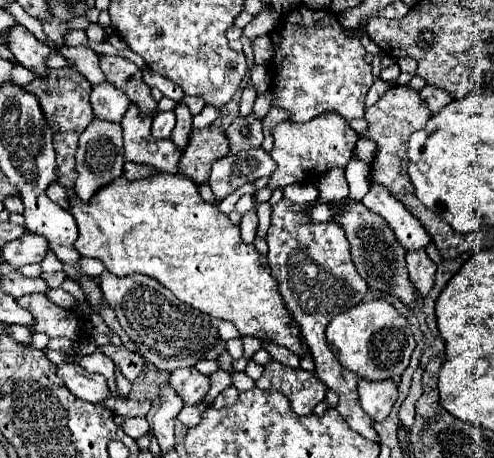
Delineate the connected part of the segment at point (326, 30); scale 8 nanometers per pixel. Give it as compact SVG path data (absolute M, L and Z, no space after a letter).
M307 7L287 13L273 49L273 105L287 109L291 113L289 121L309 121L325 111L335 111L345 121L363 117L363 101L373 85L371 65L365 61L367 51L357 39L345 35L333 13Z

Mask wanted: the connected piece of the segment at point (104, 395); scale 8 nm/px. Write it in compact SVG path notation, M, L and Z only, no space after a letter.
M59 365L57 375L65 381L67 389L73 395L77 395L93 405L103 403L111 397L107 381L99 373L89 373L87 369L83 369L79 365Z

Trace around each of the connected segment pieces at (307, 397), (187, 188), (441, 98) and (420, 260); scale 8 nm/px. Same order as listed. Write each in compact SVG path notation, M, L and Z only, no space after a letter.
M267 363L261 379L255 383L259 389L275 389L291 401L297 415L311 415L313 407L325 399L327 387L311 373L289 369L281 363Z
M159 173L133 183L119 177L107 187L99 189L93 195L93 201L87 205L79 197L71 197L71 213L79 227L75 249L83 257L99 259L105 269L117 277L133 273L149 275L173 291L177 299L193 305L197 311L235 323L243 337L251 335L261 341L273 341L275 345L291 349L301 359L307 355L307 347L303 347L299 329L291 329L293 317L285 307L277 279L271 275L265 257L261 257L253 245L245 245L241 241L239 225L233 225L215 203L205 203L201 199L197 185L189 177Z
M427 85L423 89L419 91L421 98L429 109L431 109L431 113L435 115L435 113L439 113L445 105L449 105L453 99L451 99L451 95L447 93L447 91L443 91L443 89L437 89L437 87Z
M419 249L407 255L407 271L419 297L427 297L427 293L433 289L435 269L437 265L427 257L425 249Z

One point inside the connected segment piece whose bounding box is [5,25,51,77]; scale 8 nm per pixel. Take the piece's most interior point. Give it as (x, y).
(29, 52)

